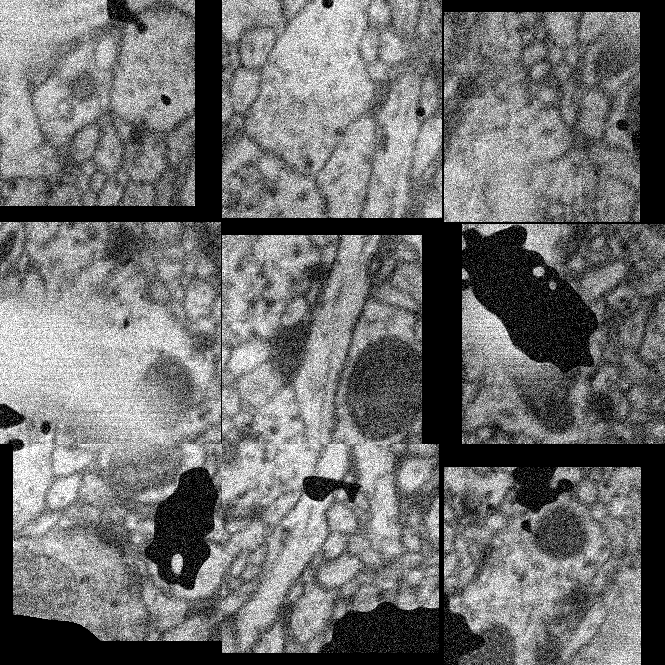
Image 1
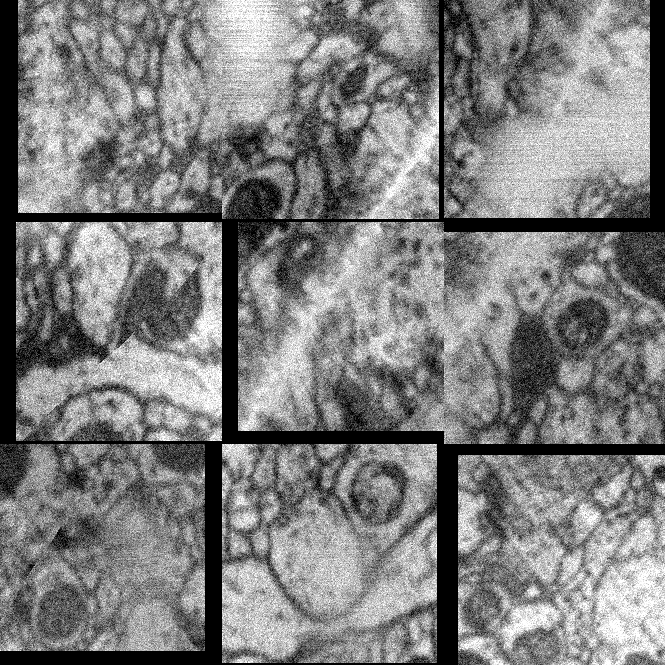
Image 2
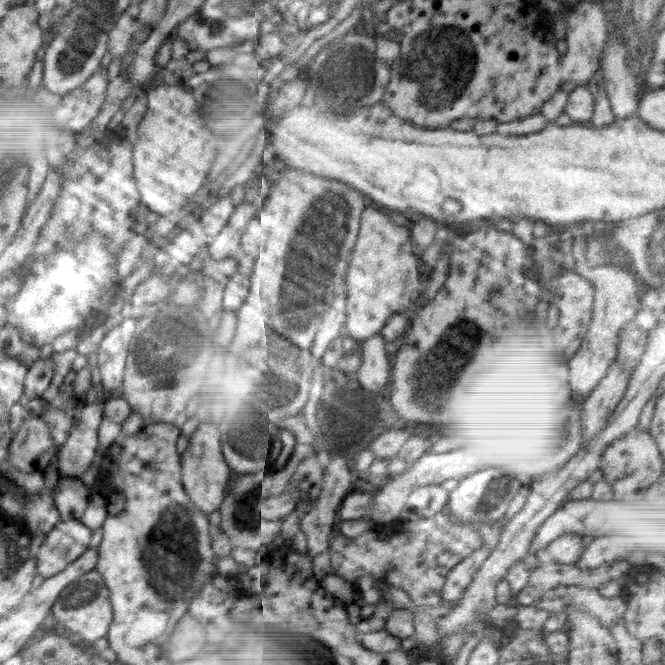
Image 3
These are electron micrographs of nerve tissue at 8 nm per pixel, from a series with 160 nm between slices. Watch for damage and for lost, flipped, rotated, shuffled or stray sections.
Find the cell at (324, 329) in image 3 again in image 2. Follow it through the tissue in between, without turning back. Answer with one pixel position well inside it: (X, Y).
(573, 374)

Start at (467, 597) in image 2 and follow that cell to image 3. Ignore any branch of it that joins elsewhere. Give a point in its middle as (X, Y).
(188, 639)

